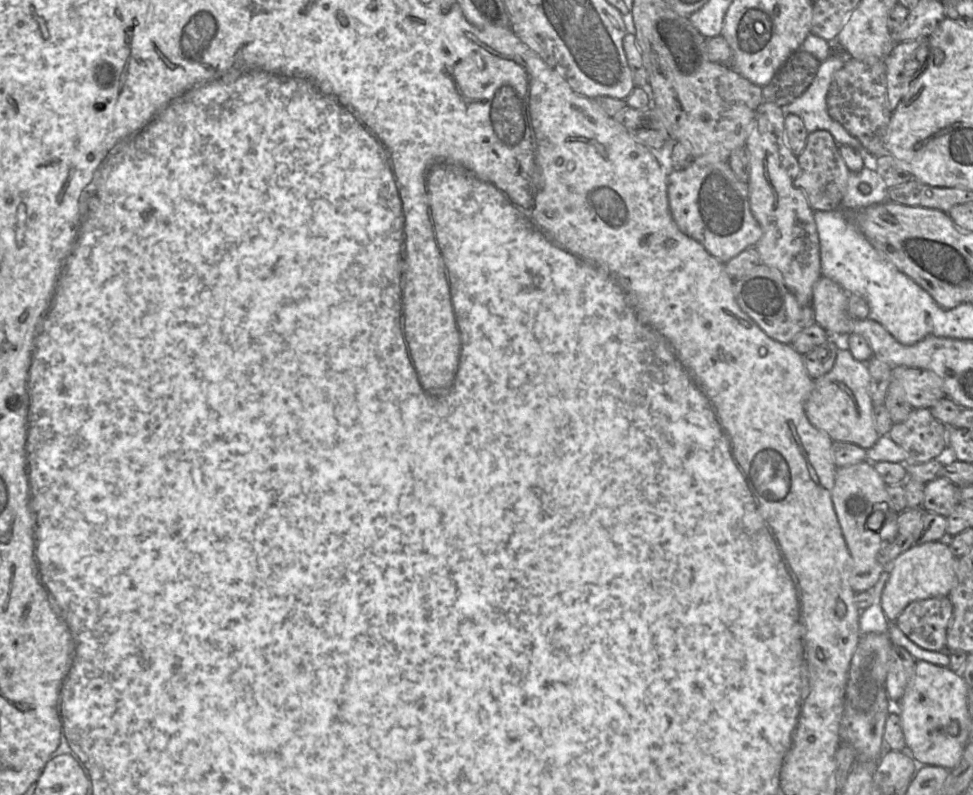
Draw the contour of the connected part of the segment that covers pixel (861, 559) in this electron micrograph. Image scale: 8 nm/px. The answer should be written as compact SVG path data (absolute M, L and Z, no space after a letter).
M870 461L839 467L836 470L832 502L851 556L849 584L855 593L870 590L885 570L877 559L882 542L880 531L886 516L895 512L886 488L887 484Z

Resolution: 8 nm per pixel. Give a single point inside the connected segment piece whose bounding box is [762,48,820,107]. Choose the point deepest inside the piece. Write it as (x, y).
(797, 73)

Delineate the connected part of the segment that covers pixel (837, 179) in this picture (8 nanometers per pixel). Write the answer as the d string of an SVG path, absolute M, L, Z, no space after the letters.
M825 130L809 133L805 148L797 158L800 173L796 184L803 190L811 208L814 211L834 211L842 208L850 170L833 136Z

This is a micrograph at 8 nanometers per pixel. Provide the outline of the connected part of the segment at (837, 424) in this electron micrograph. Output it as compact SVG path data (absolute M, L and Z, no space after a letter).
M847 348L837 351L832 369L814 379L813 388L805 403L805 413L810 423L825 432L833 441L855 444L865 450L875 445L879 438L869 394L869 371L867 364L852 356Z

